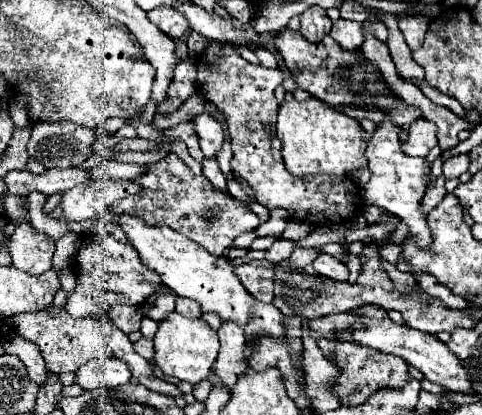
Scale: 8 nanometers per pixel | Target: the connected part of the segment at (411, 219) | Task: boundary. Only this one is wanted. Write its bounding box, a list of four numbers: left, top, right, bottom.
[363,119,431,249]

